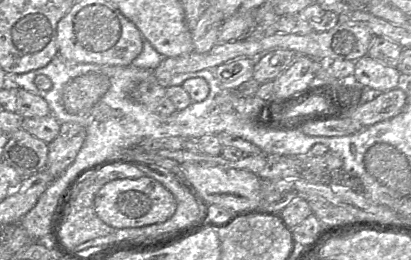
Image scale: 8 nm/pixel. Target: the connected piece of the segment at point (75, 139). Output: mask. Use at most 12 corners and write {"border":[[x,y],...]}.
{"border":[[61,123],[48,144],[53,179],[72,165],[86,139],[79,123]]}

